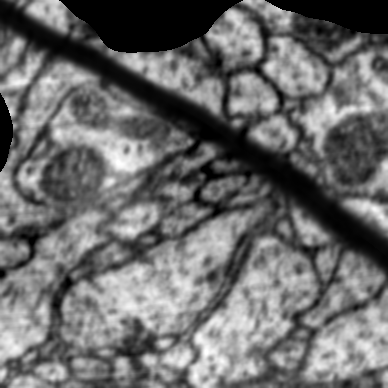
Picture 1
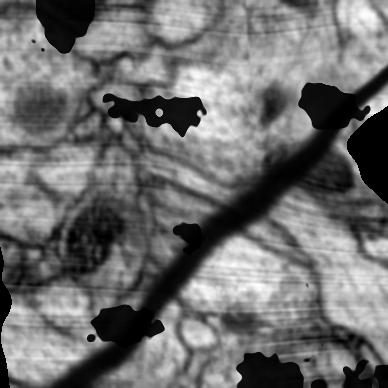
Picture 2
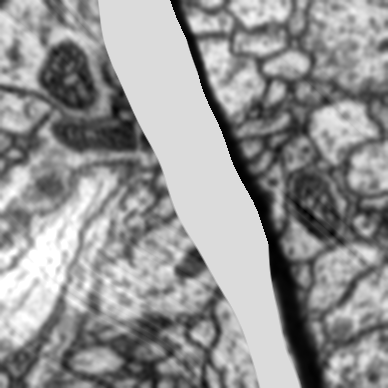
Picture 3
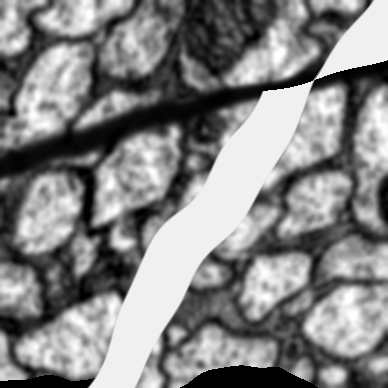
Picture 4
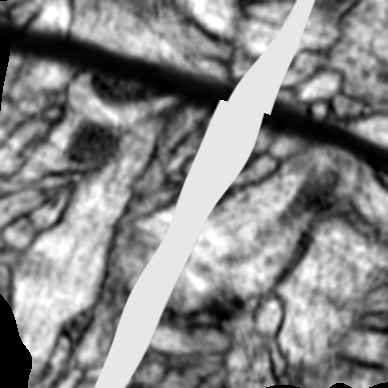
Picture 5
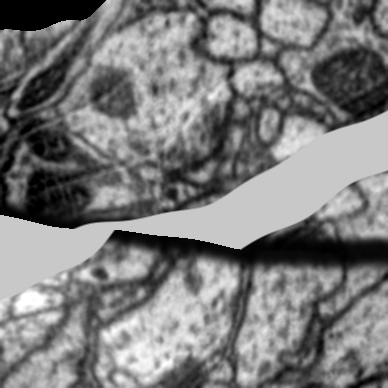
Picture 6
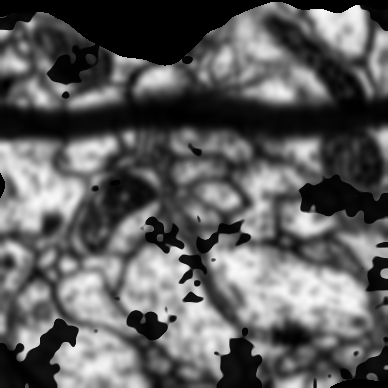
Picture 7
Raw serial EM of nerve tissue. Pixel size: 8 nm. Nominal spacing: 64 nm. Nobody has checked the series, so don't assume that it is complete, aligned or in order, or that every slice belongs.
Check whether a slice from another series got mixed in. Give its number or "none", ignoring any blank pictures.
4

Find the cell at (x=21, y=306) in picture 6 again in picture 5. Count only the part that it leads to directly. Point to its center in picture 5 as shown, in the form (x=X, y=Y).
(x=48, y=215)

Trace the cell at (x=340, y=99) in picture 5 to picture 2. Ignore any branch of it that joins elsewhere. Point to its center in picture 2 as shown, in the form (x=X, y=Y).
(x=84, y=129)

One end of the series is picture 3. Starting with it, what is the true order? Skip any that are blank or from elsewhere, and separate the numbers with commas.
3, 5, 2, 1, 7, 6

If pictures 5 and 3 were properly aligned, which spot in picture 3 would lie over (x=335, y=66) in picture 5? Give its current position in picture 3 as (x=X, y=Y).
(x=303, y=48)

